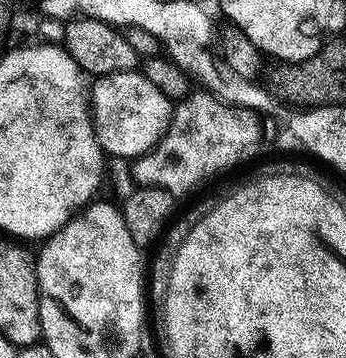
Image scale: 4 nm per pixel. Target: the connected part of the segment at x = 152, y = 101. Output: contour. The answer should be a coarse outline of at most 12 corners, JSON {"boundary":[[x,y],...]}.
{"boundary":[[140,71],[97,76],[92,126],[109,158],[151,153],[173,102]]}

